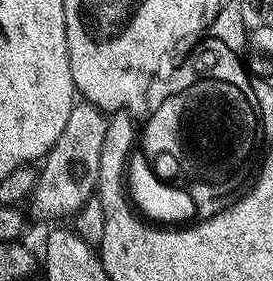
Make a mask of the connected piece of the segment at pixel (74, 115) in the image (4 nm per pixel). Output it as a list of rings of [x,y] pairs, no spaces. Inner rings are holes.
[[[86,102],[76,103],[75,108],[69,114],[69,122],[65,122],[65,130],[61,130],[61,138],[57,138],[57,142],[53,142],[53,146],[47,152],[45,159],[42,161],[41,167],[38,169],[37,175],[35,177],[35,188],[31,191],[29,197],[29,205],[31,204],[31,212],[35,216],[40,216],[43,220],[55,220],[51,222],[59,222],[62,216],[67,216],[67,218],[74,217],[75,213],[87,203],[88,200],[92,199],[96,195],[97,185],[99,182],[99,158],[101,156],[101,142],[105,140],[105,130],[107,129],[108,117],[104,115],[100,109],[96,108],[93,104],[88,104]]]

